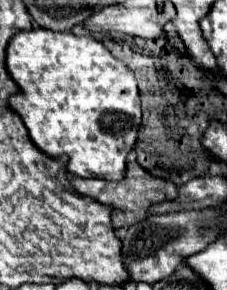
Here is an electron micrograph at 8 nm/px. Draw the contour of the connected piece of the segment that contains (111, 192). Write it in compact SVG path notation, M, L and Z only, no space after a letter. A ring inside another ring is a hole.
M129 162L129 172L125 174L125 178L121 182L107 182L107 180L99 180L99 178L73 178L71 184L79 194L89 196L93 200L99 200L101 204L113 206L113 226L115 228L121 228L125 224L133 226L133 224L147 218L147 210L153 204L177 198L177 186L173 182L151 176L137 162Z

